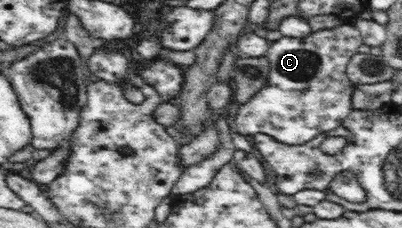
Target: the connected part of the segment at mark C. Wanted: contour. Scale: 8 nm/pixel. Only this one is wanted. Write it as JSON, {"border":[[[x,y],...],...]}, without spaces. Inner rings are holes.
{"border":[[[345,22],[332,30],[312,32],[306,38],[289,38],[283,36],[273,42],[265,57],[269,60],[269,73],[266,86],[263,86],[246,104],[236,112],[231,125],[238,133],[266,134],[286,145],[302,145],[322,133],[328,133],[341,125],[353,113],[353,92],[355,85],[348,78],[346,69],[352,56],[358,54],[358,48],[364,40],[354,24]]]}

